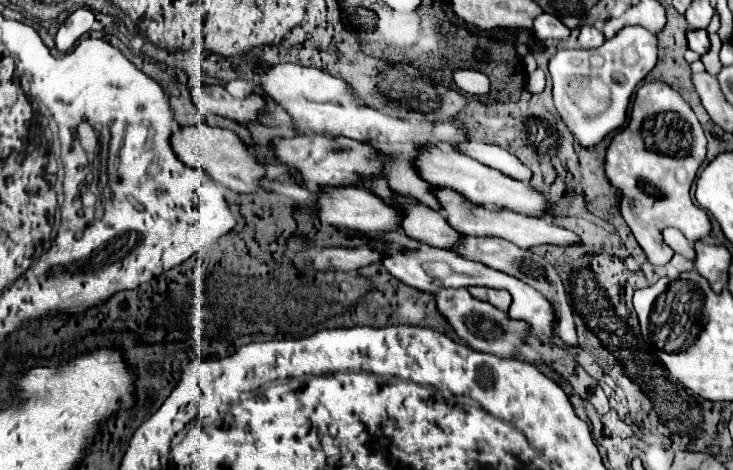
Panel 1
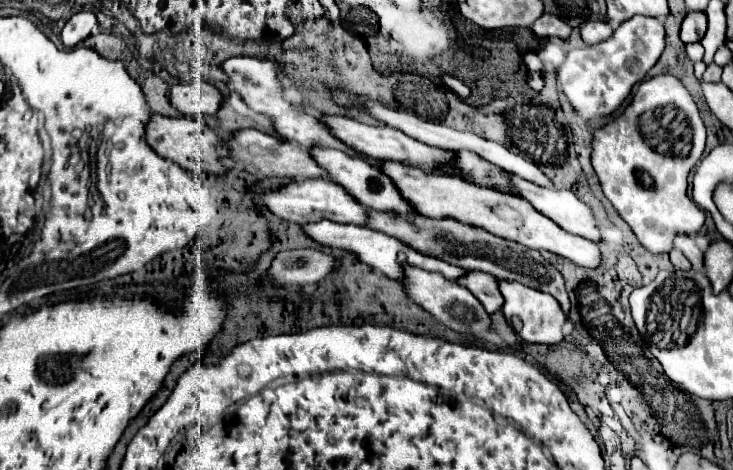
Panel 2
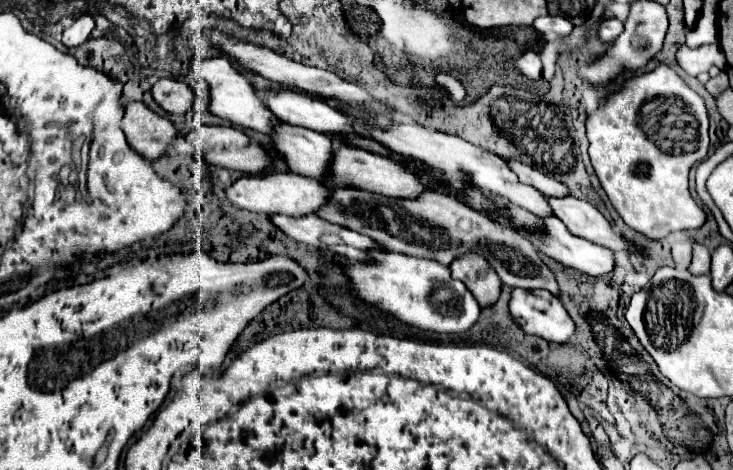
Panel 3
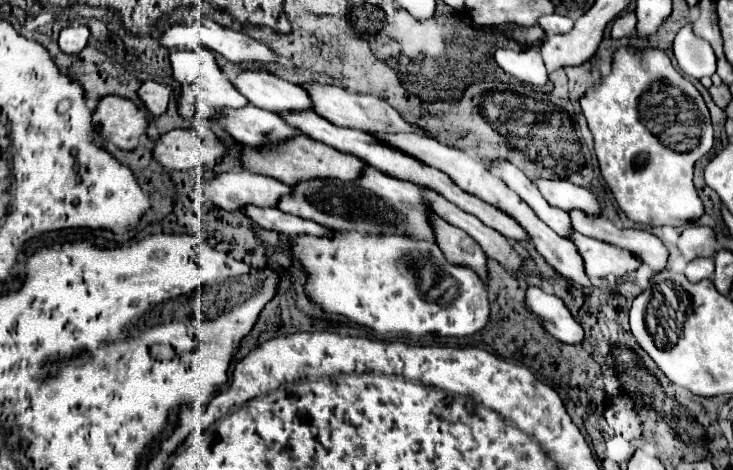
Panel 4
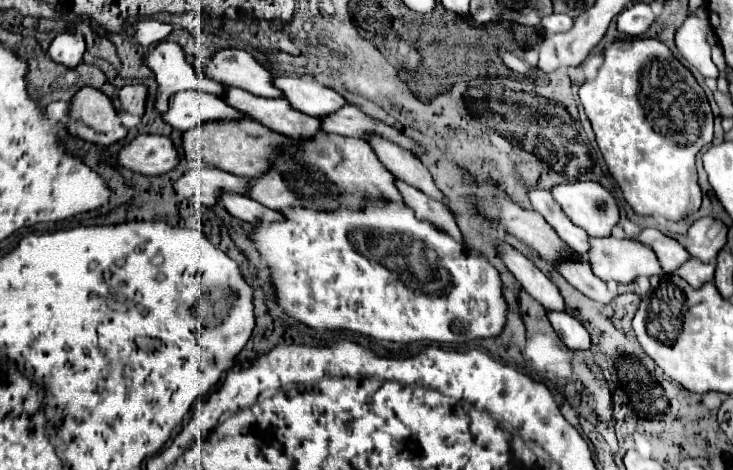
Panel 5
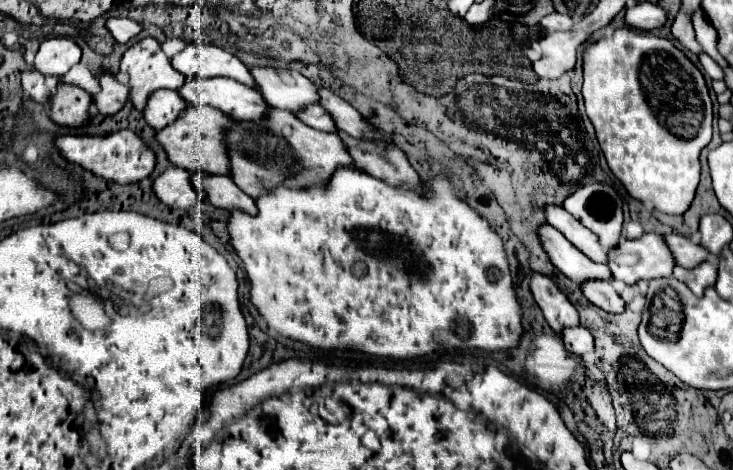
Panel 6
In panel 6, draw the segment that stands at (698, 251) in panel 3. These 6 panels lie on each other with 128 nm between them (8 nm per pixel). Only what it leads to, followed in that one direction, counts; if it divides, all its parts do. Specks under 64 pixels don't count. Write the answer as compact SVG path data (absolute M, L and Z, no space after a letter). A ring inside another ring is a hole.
M702 262L700 266L696 266L692 270L676 266L674 278L684 282L700 298L708 286L716 284L716 264L714 262Z

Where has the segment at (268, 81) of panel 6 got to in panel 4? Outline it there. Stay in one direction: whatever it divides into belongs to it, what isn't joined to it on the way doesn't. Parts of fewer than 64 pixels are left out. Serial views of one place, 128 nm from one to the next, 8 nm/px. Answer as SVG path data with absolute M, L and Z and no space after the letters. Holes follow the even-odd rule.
M308 82L302 84L302 88L312 96L312 110L326 120L330 120L336 126L348 126L364 132L414 132L418 130L414 124L408 124L402 120L402 116L382 98L370 96L370 94L354 94L340 86L320 84L320 82Z

